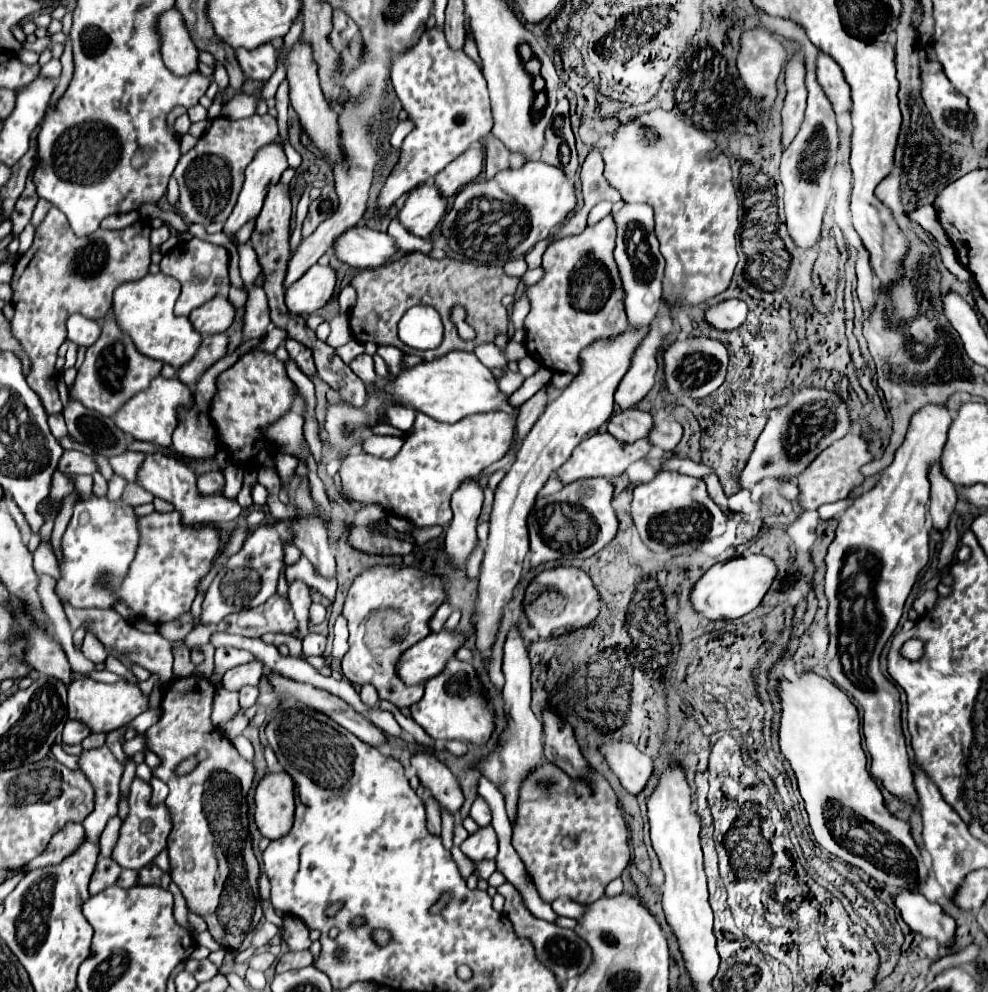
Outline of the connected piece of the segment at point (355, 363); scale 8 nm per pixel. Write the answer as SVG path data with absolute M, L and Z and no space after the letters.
M365 353L359 355L357 359L353 359L353 361L349 363L349 367L351 367L351 371L353 371L359 379L363 379L365 385L373 383L375 371L373 371L373 359L371 359L371 355L365 355Z

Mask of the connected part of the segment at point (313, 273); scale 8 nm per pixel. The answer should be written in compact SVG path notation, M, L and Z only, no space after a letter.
M313 265L285 293L287 309L295 315L319 311L331 297L337 285L337 271L329 265Z

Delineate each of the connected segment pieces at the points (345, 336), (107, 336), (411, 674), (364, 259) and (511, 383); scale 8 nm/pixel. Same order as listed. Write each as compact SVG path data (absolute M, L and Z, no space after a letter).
M339 314L334 317L330 322L330 334L326 340L326 343L333 347L338 348L347 344L353 339L353 334L349 327L349 315Z
M109 309L109 315L105 315L103 319L101 337L97 339L97 343L87 347L85 361L77 371L77 379L69 387L69 399L77 399L85 407L99 411L105 417L113 417L121 409L121 405L125 405L133 395L145 391L149 383L157 375L161 375L161 369L163 369L161 361L149 359L141 355L137 347L133 347L129 335L125 335L125 331L117 327L117 321L113 321L113 309Z
M445 629L439 633L429 633L425 639L403 651L397 661L399 677L407 685L421 685L433 679L463 641L463 635L455 635Z
M353 227L351 231L345 231L337 243L333 245L335 257L343 263L349 263L353 267L381 267L395 259L397 247L395 239L389 233L373 231L369 227Z
M505 371L505 373L501 375L501 379L499 379L499 389L501 389L503 393L511 395L511 393L515 393L515 391L521 387L521 383L523 383L523 381L525 381L525 379L523 379L523 375L521 375L521 373Z

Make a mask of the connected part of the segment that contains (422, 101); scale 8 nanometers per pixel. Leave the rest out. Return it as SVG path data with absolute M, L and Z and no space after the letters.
M427 29L421 41L407 53L393 59L391 83L415 129L405 137L397 165L391 169L371 215L365 215L363 225L371 219L381 219L389 213L395 201L417 183L433 179L453 159L465 153L473 143L481 141L493 129L487 83L479 65L465 55L463 49L451 51L443 29Z

